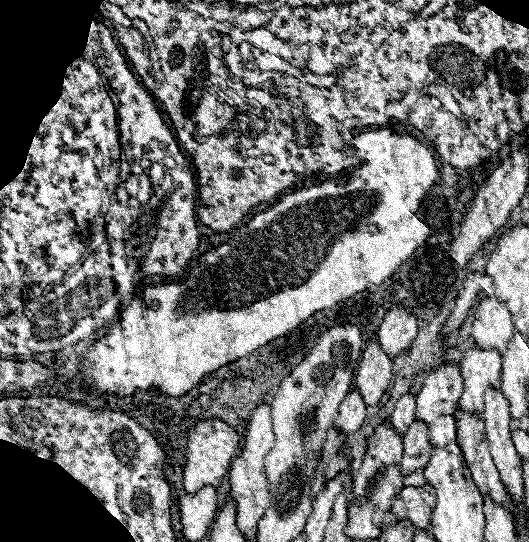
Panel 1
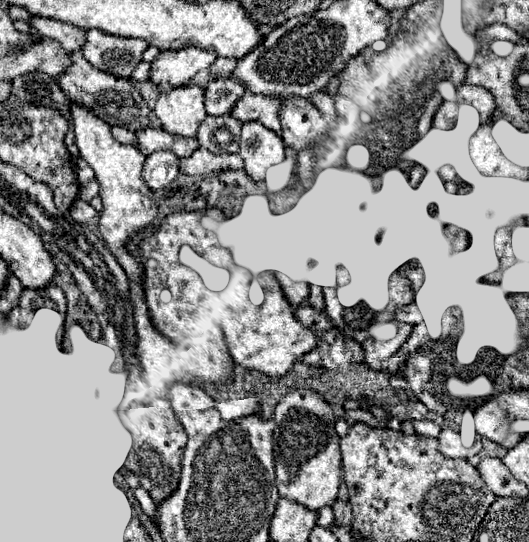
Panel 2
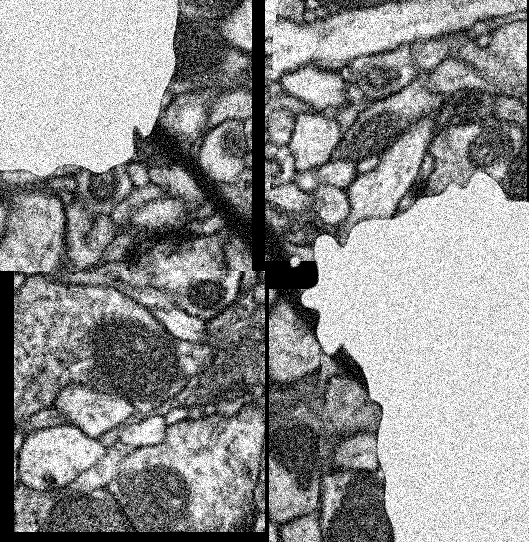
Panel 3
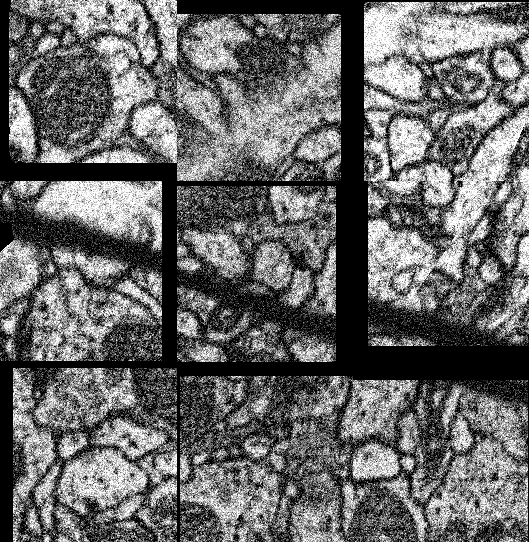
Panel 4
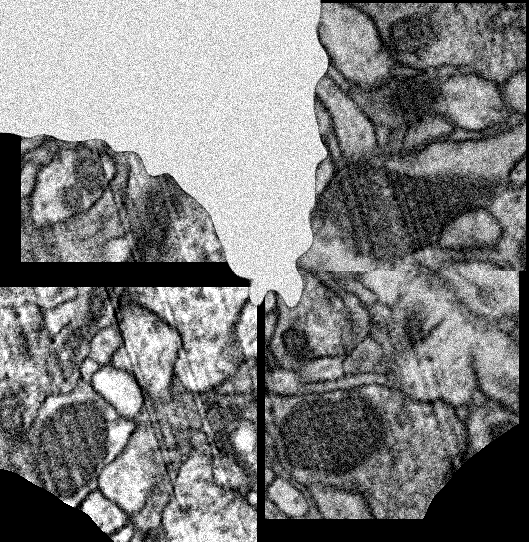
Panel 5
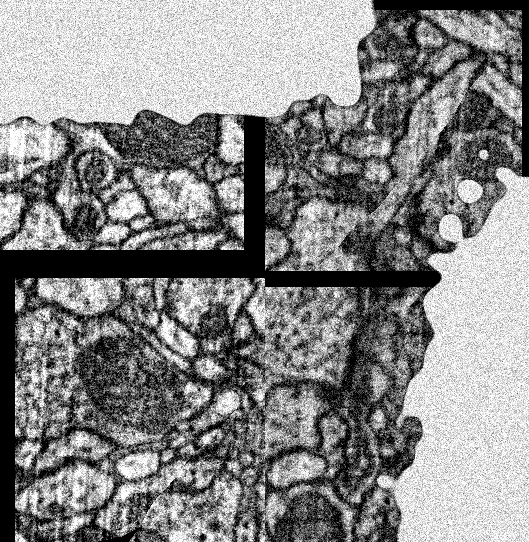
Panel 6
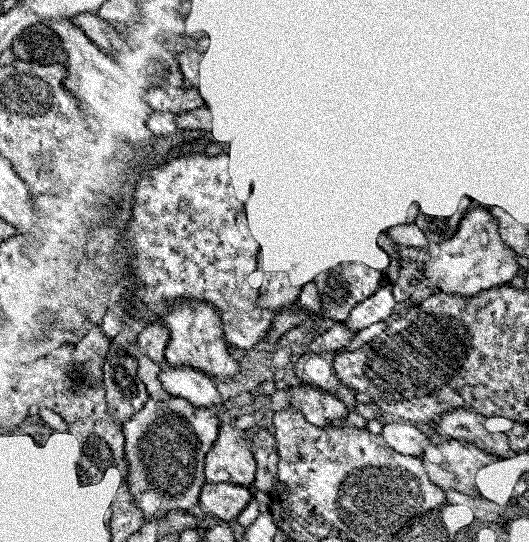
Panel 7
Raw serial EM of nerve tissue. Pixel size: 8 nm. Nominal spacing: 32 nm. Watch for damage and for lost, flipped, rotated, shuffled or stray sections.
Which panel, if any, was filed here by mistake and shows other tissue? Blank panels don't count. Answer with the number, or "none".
1

